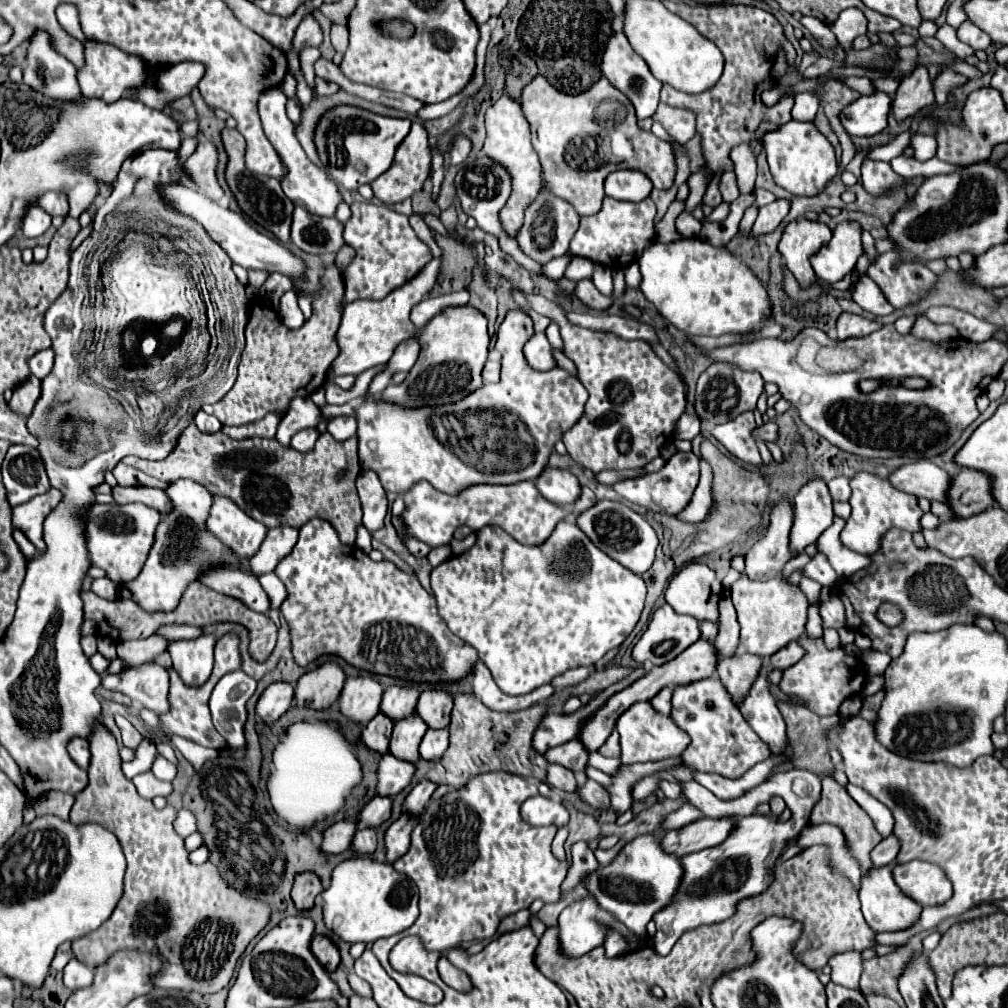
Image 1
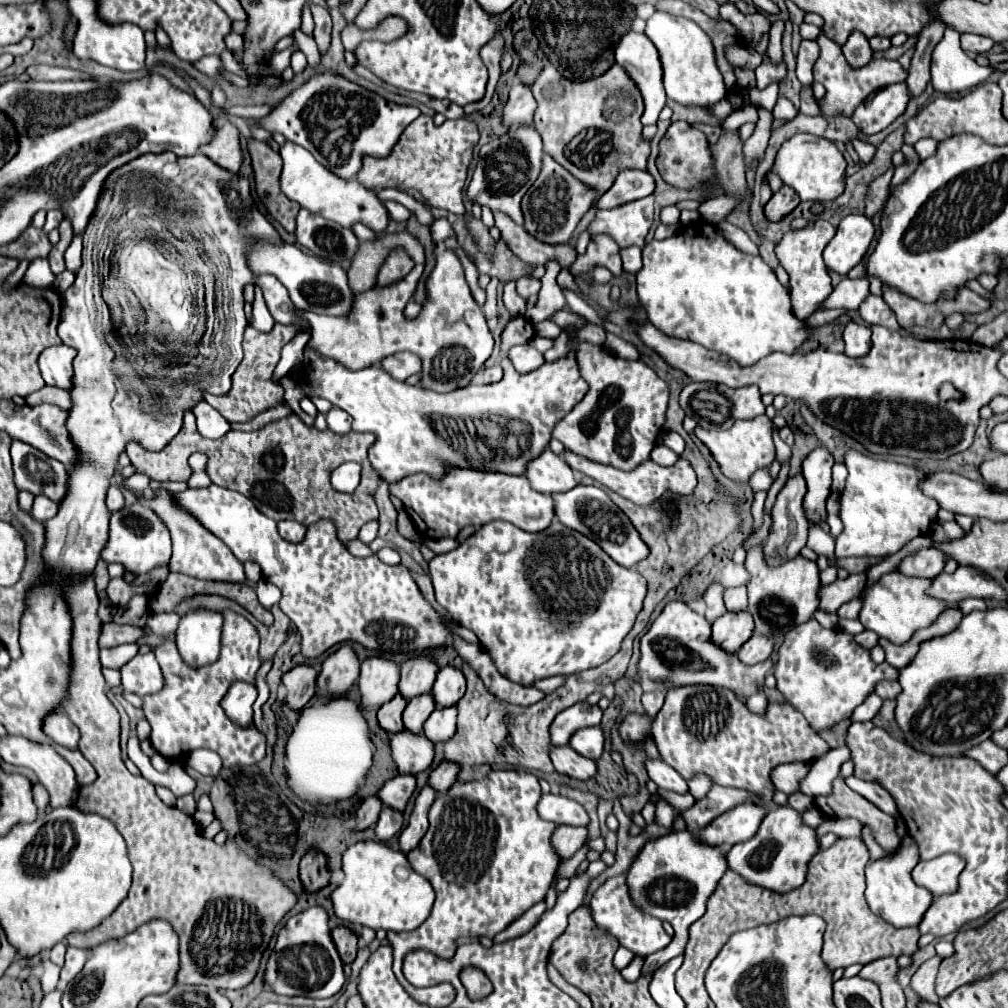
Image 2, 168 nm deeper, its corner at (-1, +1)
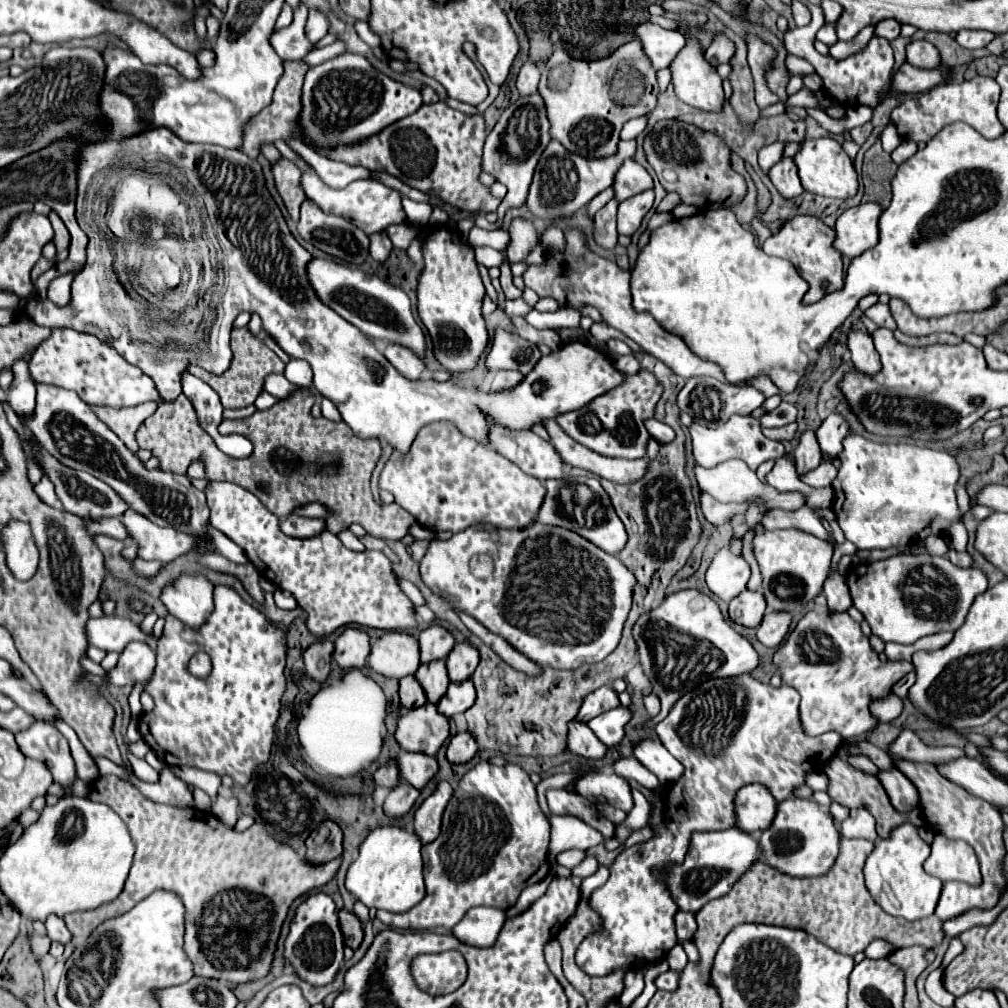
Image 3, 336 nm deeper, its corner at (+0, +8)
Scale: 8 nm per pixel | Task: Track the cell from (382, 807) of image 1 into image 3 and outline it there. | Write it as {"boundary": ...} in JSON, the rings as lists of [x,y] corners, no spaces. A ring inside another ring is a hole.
{"boundary":[[[400,751],[398,753],[398,765],[402,767],[402,777],[408,783],[414,783],[414,787],[418,787],[418,789],[422,789],[438,773],[436,755]]]}

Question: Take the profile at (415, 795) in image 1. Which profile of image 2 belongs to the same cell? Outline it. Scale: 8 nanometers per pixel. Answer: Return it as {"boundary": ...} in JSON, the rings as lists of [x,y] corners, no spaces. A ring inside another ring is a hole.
{"boundary":[[[441,762],[429,776],[429,786],[437,792],[445,792],[449,790],[449,786],[455,782],[455,776],[459,772],[459,766],[455,766],[453,762]]]}

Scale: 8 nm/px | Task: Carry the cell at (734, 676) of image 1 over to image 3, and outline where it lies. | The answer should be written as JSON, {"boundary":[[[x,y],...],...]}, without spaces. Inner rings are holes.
{"boundary":[[[768,611],[758,625],[758,641],[766,647],[778,647],[788,627],[792,623],[792,613],[788,611]]]}

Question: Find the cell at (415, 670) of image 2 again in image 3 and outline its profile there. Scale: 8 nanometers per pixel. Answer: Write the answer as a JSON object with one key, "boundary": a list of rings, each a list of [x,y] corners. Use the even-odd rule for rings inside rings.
{"boundary":[[[432,625],[420,633],[420,655],[422,663],[428,659],[446,659],[454,647],[454,637],[442,625]]]}

